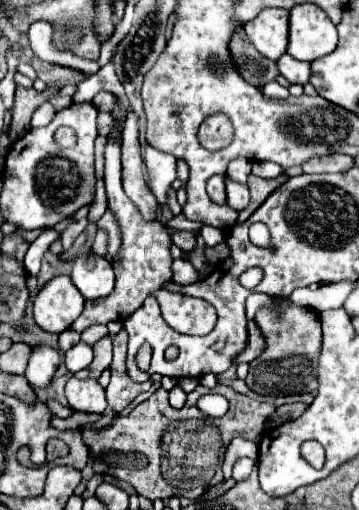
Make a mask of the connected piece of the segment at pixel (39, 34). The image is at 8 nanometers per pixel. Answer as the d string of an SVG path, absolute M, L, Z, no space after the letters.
M37 21L30 26L28 30L28 40L30 47L35 56L48 64L54 66L64 66L64 68L72 68L80 72L84 72L86 76L93 75L100 68L98 62L88 62L82 58L74 58L74 54L70 52L60 52L52 48L52 26L48 22Z

